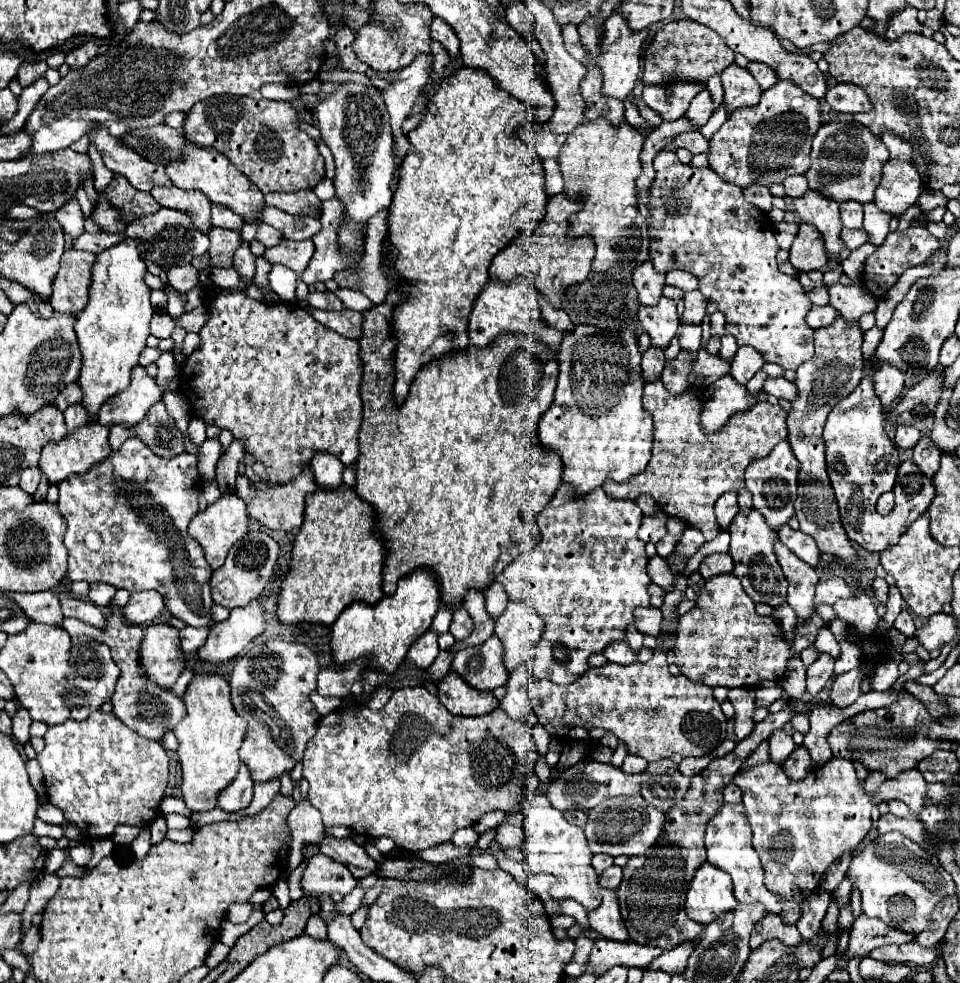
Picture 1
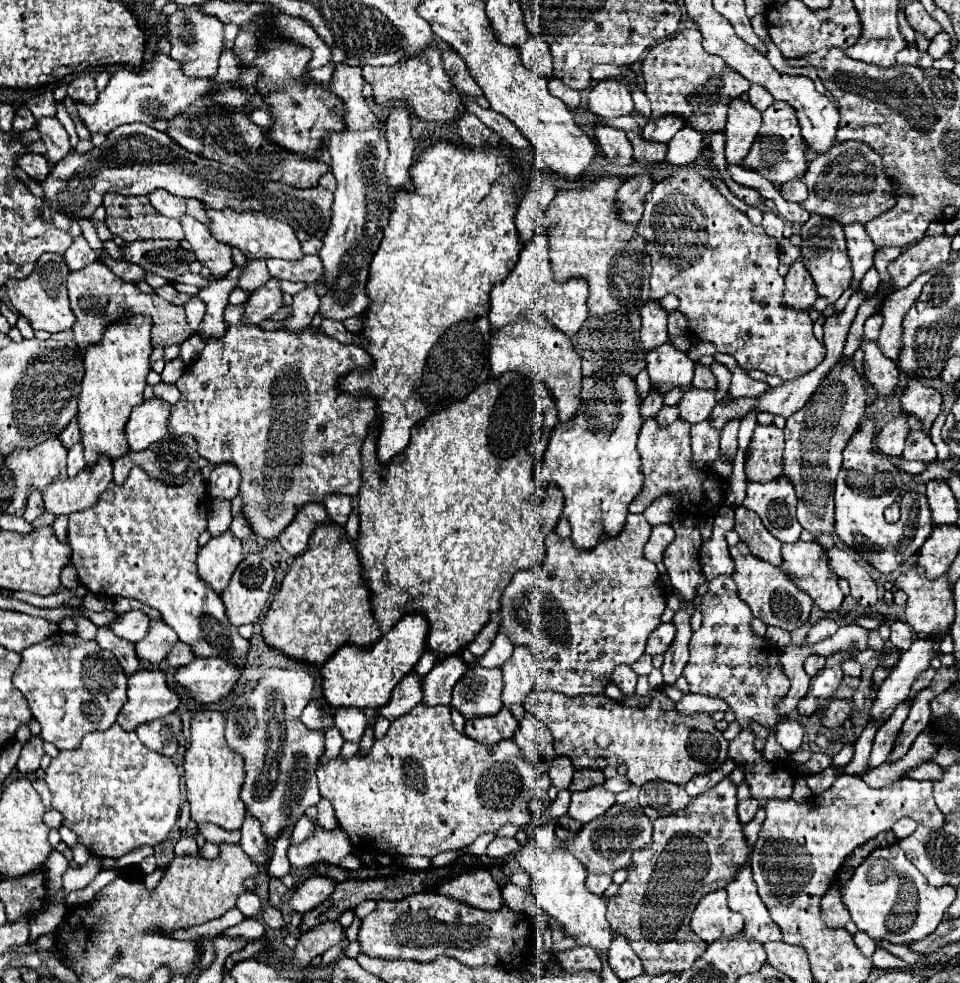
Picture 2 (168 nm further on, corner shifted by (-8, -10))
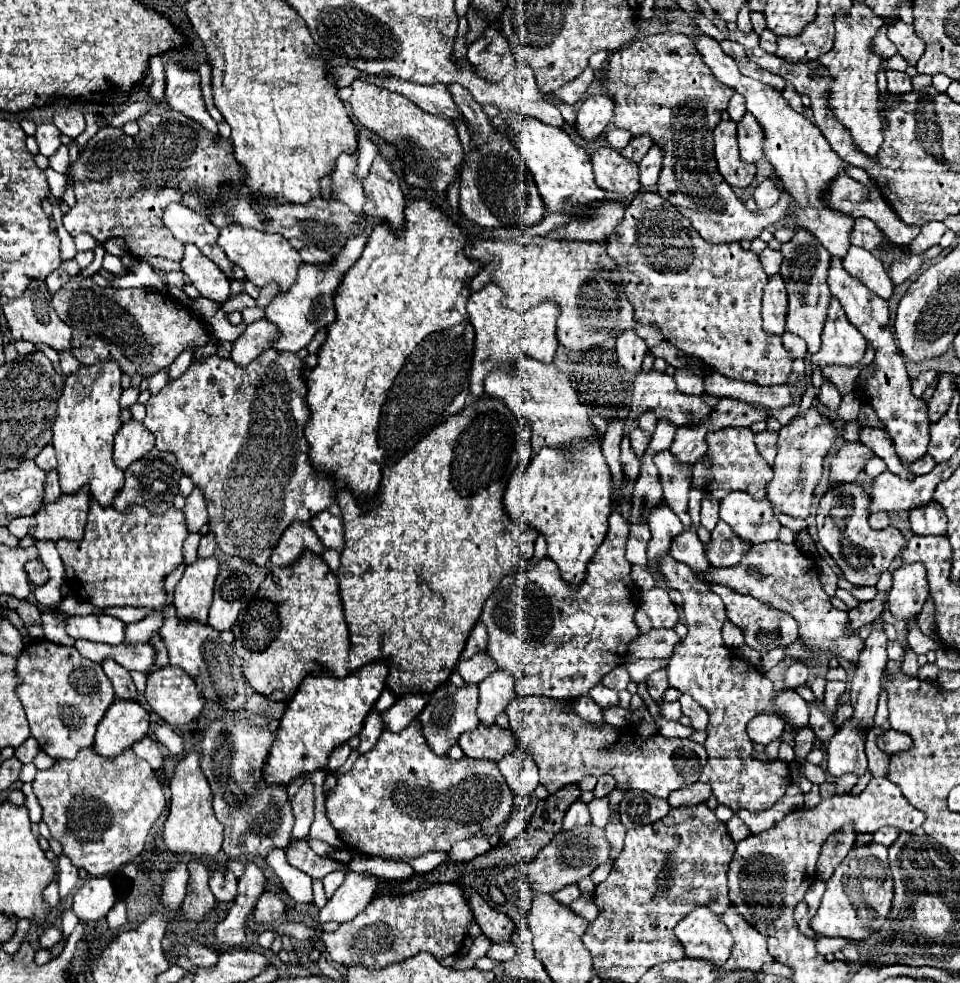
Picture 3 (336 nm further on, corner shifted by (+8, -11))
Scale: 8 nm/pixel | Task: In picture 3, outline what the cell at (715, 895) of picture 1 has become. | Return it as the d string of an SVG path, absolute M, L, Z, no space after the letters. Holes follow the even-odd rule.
M698 905L690 911L674 929L676 937L684 945L686 957L708 959L714 965L724 965L730 955L732 935L728 927L708 909L706 905Z

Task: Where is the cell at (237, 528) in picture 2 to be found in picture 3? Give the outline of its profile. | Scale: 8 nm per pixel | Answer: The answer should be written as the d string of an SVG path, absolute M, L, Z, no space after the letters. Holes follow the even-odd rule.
M206 533L204 537L202 537L202 541L200 541L200 547L198 547L198 557L210 557L210 555L214 555L214 551L216 551L216 537L212 537L212 533Z

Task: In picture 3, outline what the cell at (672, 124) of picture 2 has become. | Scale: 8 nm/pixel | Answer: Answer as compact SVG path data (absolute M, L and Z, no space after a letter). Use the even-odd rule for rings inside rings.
M634 135L634 137L630 139L630 143L620 151L620 155L626 157L626 159L630 159L630 161L640 163L642 157L648 153L650 147L652 147L652 139L650 139L648 135L640 135L640 137Z

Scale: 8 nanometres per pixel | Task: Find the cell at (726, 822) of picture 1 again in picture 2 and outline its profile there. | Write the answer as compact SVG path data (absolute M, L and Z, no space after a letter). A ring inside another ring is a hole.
M744 864L736 872L736 880L728 884L728 904L734 912L744 916L744 934L748 940L766 944L772 940L782 940L780 928L768 916L768 908L756 892L756 882L752 880L750 864Z

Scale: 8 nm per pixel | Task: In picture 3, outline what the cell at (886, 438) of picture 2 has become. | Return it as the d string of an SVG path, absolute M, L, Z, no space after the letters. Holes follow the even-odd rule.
M860 441L846 443L832 459L830 465L830 485L832 483L850 483L856 475L866 467L866 463L874 457L872 449Z

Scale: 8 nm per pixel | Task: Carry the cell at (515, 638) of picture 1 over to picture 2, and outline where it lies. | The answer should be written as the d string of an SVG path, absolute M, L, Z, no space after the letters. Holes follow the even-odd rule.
M514 648L512 658L502 666L504 708L524 702L524 696L534 688L536 672L540 672L540 668L536 668L536 660L532 660L532 652L528 652L528 648Z

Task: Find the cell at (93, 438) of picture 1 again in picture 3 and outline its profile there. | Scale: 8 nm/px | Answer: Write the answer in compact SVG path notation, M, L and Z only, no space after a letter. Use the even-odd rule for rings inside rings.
M88 485L80 493L60 495L54 503L44 503L36 513L36 525L30 529L30 535L36 539L80 539L88 515Z

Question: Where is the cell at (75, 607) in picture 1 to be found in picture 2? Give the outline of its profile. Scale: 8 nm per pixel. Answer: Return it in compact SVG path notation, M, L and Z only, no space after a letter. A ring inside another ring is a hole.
M104 626L98 628L96 642L98 642L102 648L110 650L110 652L116 656L116 660L120 662L120 666L124 668L124 672L126 672L128 676L140 670L140 662L138 662L138 658L136 658L136 652L134 652L134 644L132 644L132 642L114 636L114 634L108 632L108 628L104 628Z

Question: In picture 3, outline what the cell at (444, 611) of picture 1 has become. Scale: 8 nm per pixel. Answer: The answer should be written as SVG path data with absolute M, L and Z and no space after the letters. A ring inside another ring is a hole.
M386 687L386 689L382 691L382 695L380 695L380 699L376 701L374 709L378 709L378 711L386 711L394 701L396 701L396 693L394 693L390 687Z

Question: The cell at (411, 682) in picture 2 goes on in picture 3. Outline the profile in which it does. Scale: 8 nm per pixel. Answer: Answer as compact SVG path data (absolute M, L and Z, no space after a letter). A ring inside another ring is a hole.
M372 711L372 713L366 717L364 727L362 727L362 731L360 731L360 747L358 747L358 751L360 751L360 753L370 751L370 749L376 745L376 741L378 741L378 737L380 737L382 729L384 729L382 713L380 713L380 711Z

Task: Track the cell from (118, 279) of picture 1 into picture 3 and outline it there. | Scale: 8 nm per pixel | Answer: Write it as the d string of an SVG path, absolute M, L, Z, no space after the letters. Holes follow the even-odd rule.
M100 361L96 365L80 365L80 369L66 377L64 393L58 401L58 413L52 427L54 439L52 445L56 447L58 457L58 473L60 473L60 487L62 493L76 493L82 485L90 487L90 495L98 499L100 505L112 505L112 497L124 483L124 473L114 465L112 461L112 445L114 445L114 433L120 429L120 395L122 395L122 369L116 361Z

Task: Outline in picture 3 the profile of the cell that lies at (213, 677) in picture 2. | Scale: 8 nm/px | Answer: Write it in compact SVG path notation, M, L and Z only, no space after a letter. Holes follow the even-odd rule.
M172 665L148 673L144 695L152 711L172 727L180 727L196 719L206 703L196 681L192 681L192 677L188 677L180 667Z

